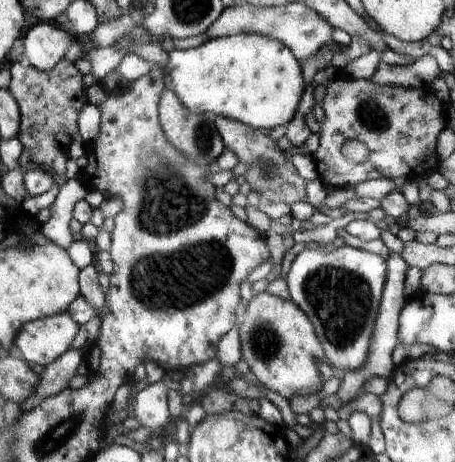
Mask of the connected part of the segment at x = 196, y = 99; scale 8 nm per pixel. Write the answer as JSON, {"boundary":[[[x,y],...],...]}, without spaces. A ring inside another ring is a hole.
{"boundary":[[[238,33],[218,37],[195,49],[174,50],[169,55],[170,63],[166,61],[166,65],[158,65],[135,53],[128,53],[114,72],[120,76],[120,82],[133,83],[156,65],[156,69],[162,69],[168,87],[192,113],[222,115],[258,130],[272,130],[290,123],[306,93],[300,61],[286,45],[266,35]]]}

